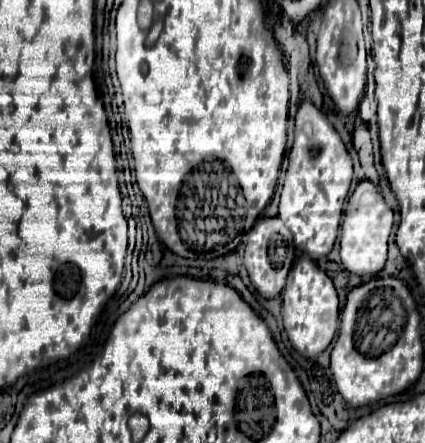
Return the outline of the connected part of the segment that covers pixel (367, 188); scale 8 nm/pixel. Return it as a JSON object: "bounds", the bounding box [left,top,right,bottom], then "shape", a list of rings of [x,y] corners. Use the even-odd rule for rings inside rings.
{"bounds":[340,180,394,276],"shape":[[[370,180],[358,182],[354,194],[348,200],[344,222],[342,222],[342,236],[340,236],[340,258],[348,272],[358,276],[372,276],[384,268],[386,250],[388,250],[388,236],[394,224],[394,212],[378,192],[378,188]]]}

